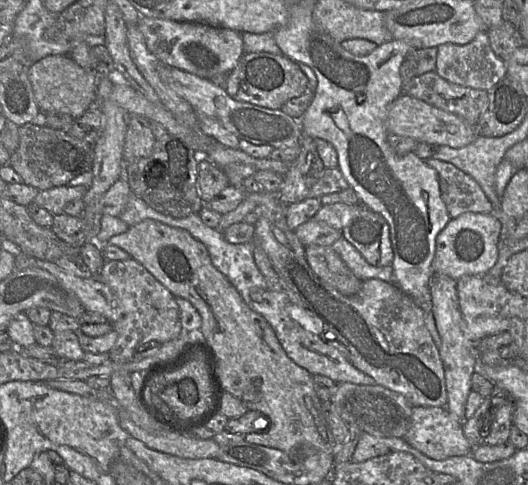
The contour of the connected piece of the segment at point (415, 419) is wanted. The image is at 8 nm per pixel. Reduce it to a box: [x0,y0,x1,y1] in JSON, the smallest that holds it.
[404,406,474,460]

